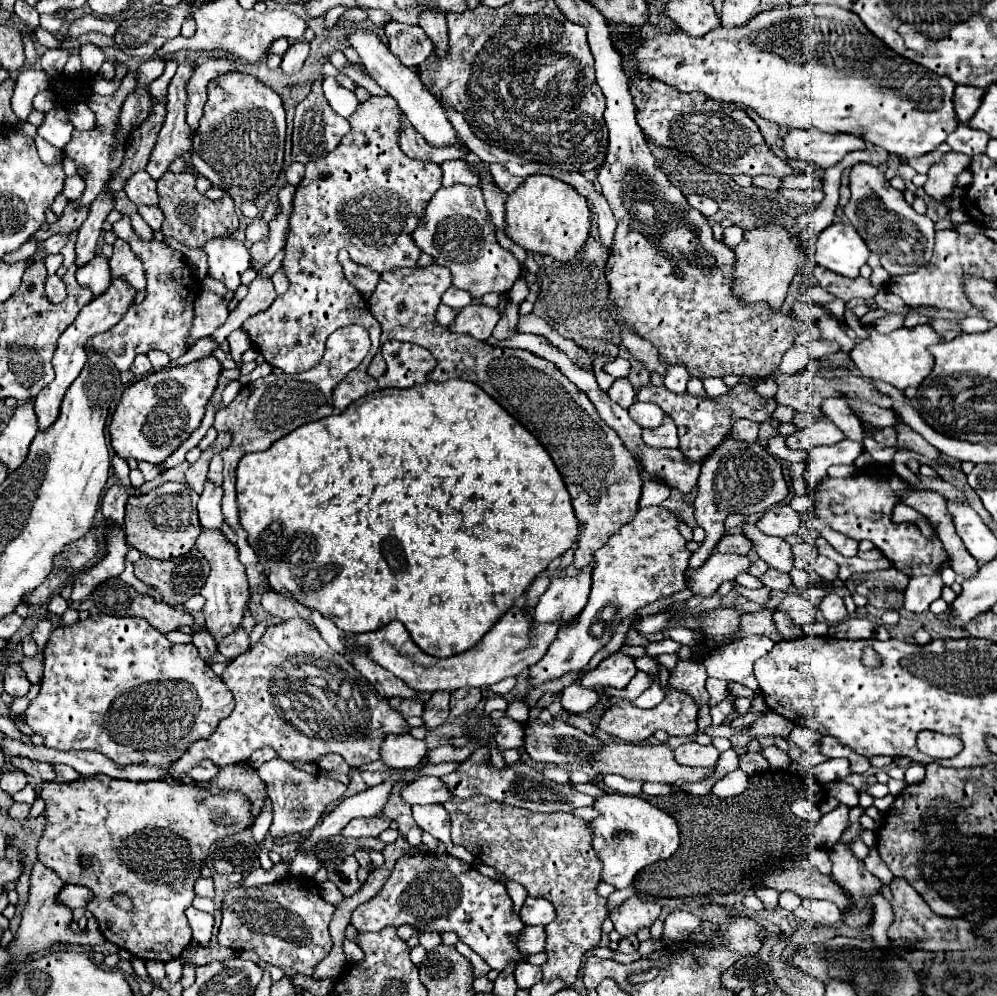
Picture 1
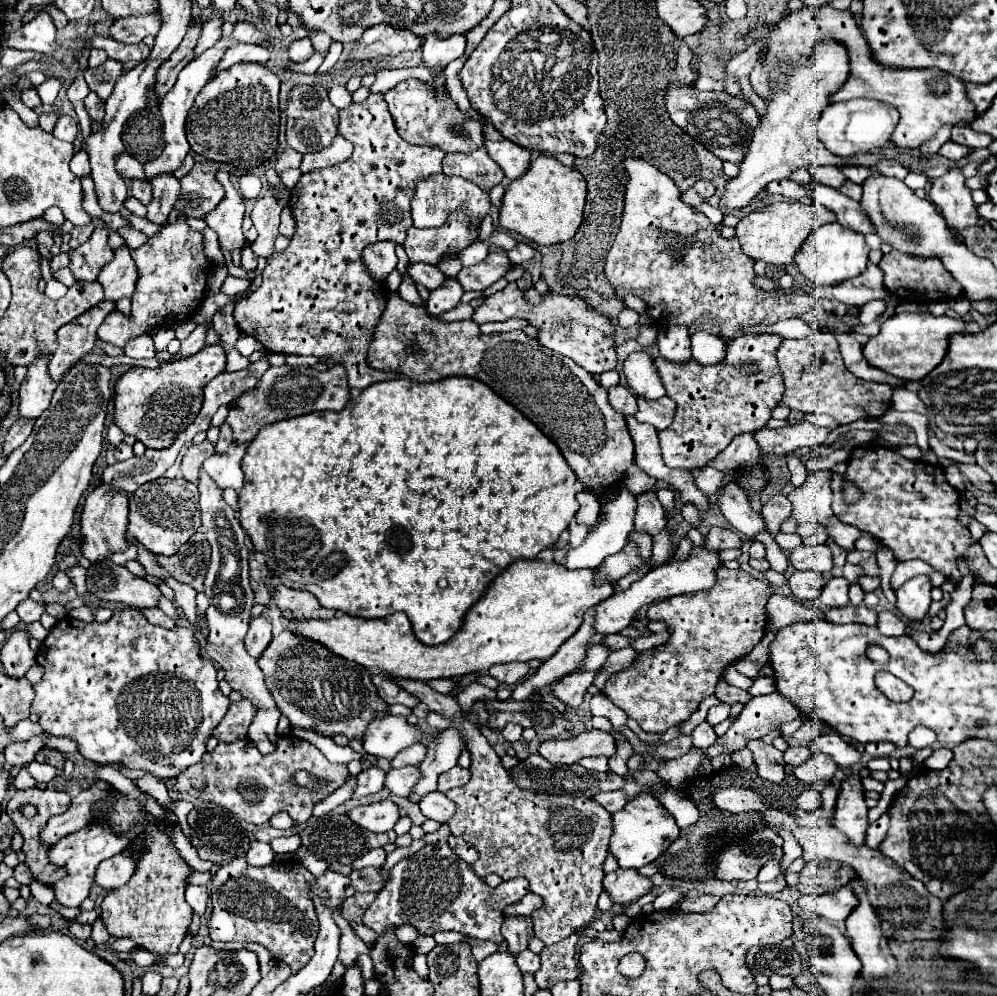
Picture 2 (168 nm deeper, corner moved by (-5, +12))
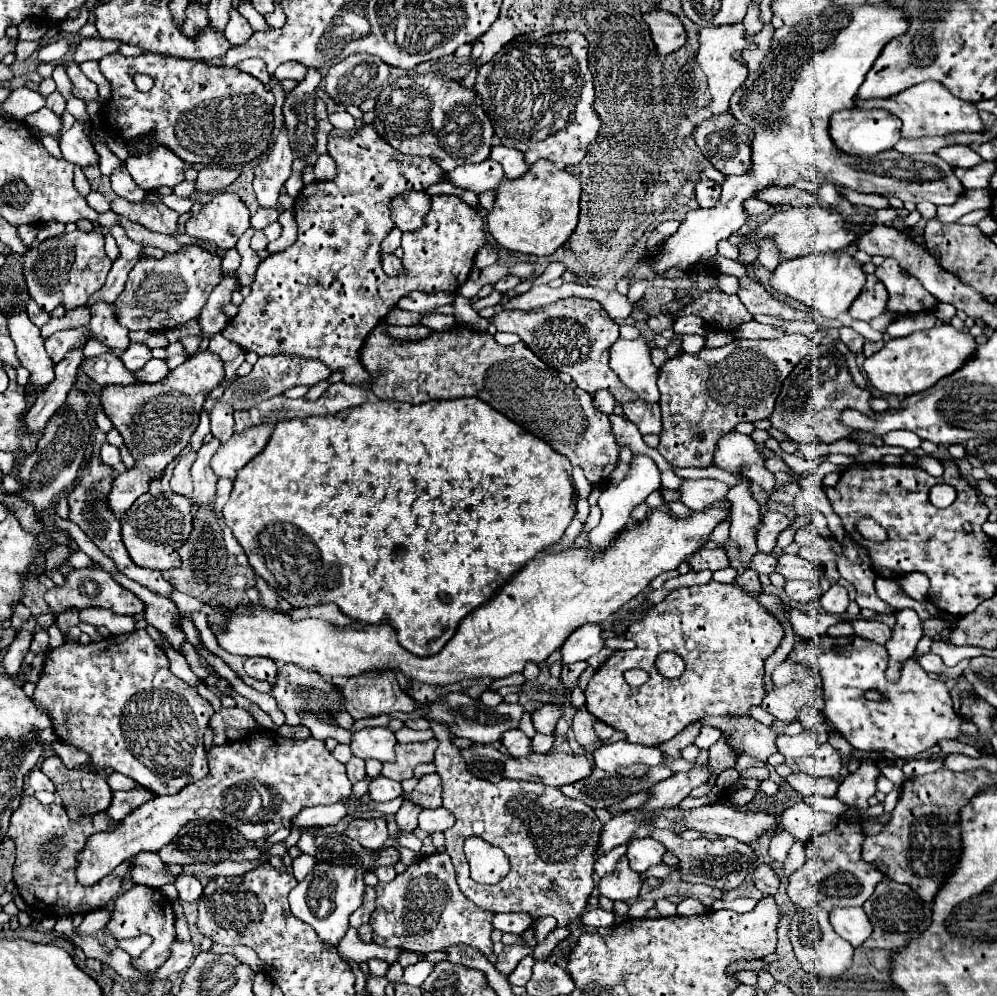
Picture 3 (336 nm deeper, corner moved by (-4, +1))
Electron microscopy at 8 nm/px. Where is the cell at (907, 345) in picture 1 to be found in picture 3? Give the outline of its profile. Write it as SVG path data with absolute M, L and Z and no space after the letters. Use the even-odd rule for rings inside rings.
M943 323L939 327L915 331L907 337L887 341L883 349L879 349L877 353L865 359L863 369L875 391L883 395L907 397L907 395L921 393L933 387L939 379L959 371L969 359L975 357L977 353L975 349L977 349L977 343L967 331L957 331L953 325Z

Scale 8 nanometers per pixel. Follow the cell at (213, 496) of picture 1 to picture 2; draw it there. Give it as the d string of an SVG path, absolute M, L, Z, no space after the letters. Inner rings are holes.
M230 444L226 454L214 454L208 460L204 460L202 468L216 482L218 488L233 488L237 493L240 492L244 486L244 474L240 470L244 450L246 446Z

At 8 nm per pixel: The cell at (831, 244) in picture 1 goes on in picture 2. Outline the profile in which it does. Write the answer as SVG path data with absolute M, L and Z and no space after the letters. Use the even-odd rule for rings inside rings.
M830 222L820 226L812 236L804 242L804 248L800 248L796 256L796 266L798 272L804 274L808 280L814 284L826 286L826 284L836 284L840 280L848 280L864 272L868 264L868 244L864 242L864 236L858 232L852 232L850 228L840 226L838 222Z

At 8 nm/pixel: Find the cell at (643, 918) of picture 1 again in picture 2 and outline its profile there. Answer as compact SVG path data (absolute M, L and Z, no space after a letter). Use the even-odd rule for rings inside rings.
M618 868L614 874L604 876L604 890L610 894L614 904L628 906L630 902L652 892L654 884L650 882L650 878L640 876L636 870Z

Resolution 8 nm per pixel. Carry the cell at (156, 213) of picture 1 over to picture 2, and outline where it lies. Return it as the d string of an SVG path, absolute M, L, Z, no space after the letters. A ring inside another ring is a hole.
M132 180L130 194L132 194L134 198L138 198L144 206L146 206L148 202L152 202L152 190L150 190L150 184L148 184L148 182L142 182L142 180Z

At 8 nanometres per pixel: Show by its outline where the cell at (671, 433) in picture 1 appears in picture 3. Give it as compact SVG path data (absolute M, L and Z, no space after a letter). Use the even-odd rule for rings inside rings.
M633 401L623 405L623 417L633 421L637 429L647 435L647 433L661 433L661 409L659 403L647 403L647 401Z

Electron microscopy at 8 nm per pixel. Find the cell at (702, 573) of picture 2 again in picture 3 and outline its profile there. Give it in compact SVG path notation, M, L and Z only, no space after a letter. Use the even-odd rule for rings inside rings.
M583 625L577 631L573 631L565 643L561 645L561 663L577 663L587 661L591 655L603 649L603 637L601 637L601 625Z

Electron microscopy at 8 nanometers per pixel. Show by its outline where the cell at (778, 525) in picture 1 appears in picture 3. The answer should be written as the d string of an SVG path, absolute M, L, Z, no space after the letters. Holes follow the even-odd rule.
M767 511L763 515L763 521L761 521L761 527L759 527L759 533L757 533L757 547L759 547L759 551L773 553L779 533L785 531L787 527L789 527L789 519L785 515Z

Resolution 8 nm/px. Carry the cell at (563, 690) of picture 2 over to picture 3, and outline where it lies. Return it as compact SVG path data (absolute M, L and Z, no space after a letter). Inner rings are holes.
M545 703L541 709L533 713L533 727L537 733L551 735L555 731L557 721L561 719L561 705L559 703Z

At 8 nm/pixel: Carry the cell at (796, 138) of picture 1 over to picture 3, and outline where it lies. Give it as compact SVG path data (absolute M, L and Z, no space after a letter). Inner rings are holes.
M883 109L839 111L837 115L831 117L831 139L847 155L855 155L855 157L877 155L881 151L893 149L893 145L901 139L901 123L895 115L891 115Z

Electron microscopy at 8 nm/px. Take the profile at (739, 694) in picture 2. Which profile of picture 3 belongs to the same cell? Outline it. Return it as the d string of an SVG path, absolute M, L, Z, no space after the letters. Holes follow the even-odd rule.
M733 715L707 717L701 723L719 729L727 739L727 745L739 755L751 755L765 763L769 755L777 753L773 731L753 717L747 719L735 719Z

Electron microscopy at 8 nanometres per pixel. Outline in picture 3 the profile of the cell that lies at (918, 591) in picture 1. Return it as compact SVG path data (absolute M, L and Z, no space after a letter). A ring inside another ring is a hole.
M903 609L895 617L897 617L897 623L893 627L893 635L885 643L885 649L889 653L885 675L887 675L887 681L891 683L899 681L903 663L913 657L915 645L923 635L921 621L913 609Z

